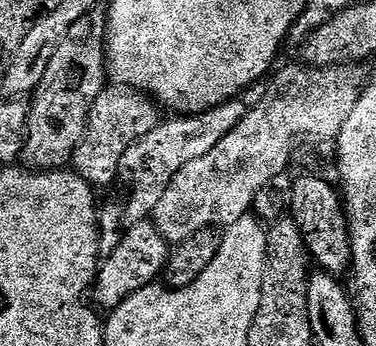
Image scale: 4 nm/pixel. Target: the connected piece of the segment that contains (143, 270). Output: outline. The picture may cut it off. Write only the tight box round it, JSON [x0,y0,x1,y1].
[93,219,169,311]

